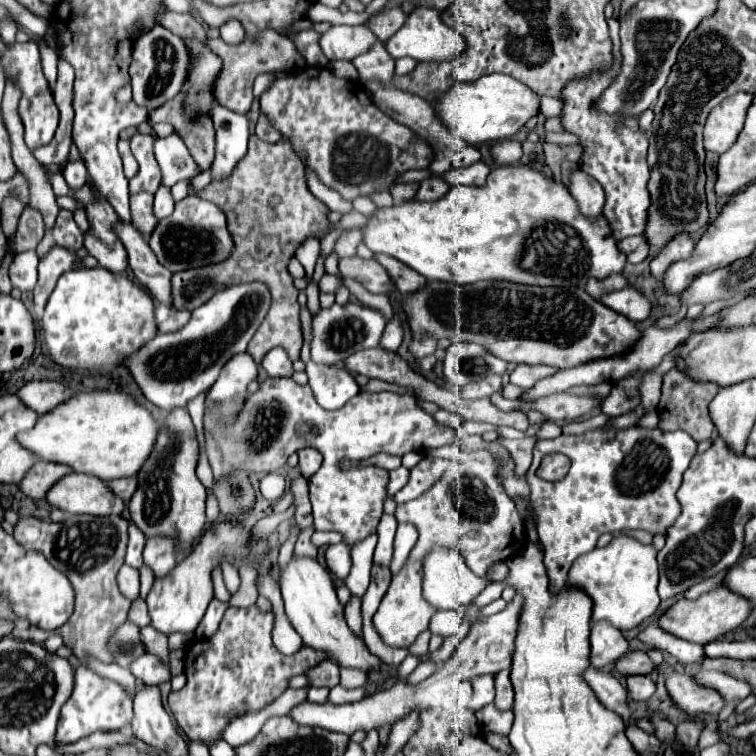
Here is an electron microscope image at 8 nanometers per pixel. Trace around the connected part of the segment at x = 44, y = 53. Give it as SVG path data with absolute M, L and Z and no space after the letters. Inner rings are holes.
M42 38L36 42L40 48L40 56L42 56L42 68L44 68L44 76L48 80L49 88L54 89L58 74L58 54L52 50L52 46Z

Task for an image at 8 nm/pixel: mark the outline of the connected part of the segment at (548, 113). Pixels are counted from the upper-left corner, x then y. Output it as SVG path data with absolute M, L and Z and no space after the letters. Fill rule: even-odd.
M540 96L540 112L546 116L546 118L552 118L552 116L562 116L562 102L556 100L556 98L550 98L550 96Z

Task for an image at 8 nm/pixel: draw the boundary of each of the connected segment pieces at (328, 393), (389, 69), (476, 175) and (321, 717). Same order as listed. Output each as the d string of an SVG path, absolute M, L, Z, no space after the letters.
M308 306L300 308L302 316L302 326L304 326L304 348L302 348L302 360L306 364L306 374L308 374L308 384L314 392L316 402L320 402L326 410L336 410L342 408L350 398L354 398L360 392L360 386L356 384L354 376L340 368L340 366L318 366L310 362L310 352L308 352L308 338L310 338L310 310Z
M376 42L370 52L356 56L352 64L358 70L360 80L378 80L378 82L390 82L394 76L394 58L384 48L384 42Z
M476 162L474 166L468 166L462 170L448 170L440 178L446 178L446 182L450 182L450 186L484 186L488 172L490 172L490 168L484 162Z
M514 596L514 600L506 606L506 610L482 618L482 622L476 622L470 628L470 634L460 642L460 646L456 648L454 656L450 658L448 664L442 664L430 678L422 680L420 684L408 684L408 682L398 682L394 684L390 690L382 690L376 692L372 696L366 696L358 702L352 704L314 704L314 702L302 702L298 706L294 706L288 716L302 724L302 726L320 726L332 732L344 732L344 734L354 734L356 730L374 730L374 728L382 728L382 726L392 726L394 722L398 722L398 718L404 718L410 710L426 710L426 708L434 708L438 706L440 698L446 694L446 690L450 690L456 682L460 680L472 680L476 676L482 674L496 674L498 670L510 668L512 666L512 654L514 654L514 638L516 638L516 630L518 630L518 614L522 608L522 598Z

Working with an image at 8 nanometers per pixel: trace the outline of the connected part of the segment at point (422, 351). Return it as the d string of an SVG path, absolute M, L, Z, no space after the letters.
M426 338L426 340L422 340L422 342L414 340L414 342L410 344L410 350L412 350L412 354L414 354L416 358L428 356L428 354L436 354L436 356L442 356L442 352L438 350L438 346L436 346L434 338Z

